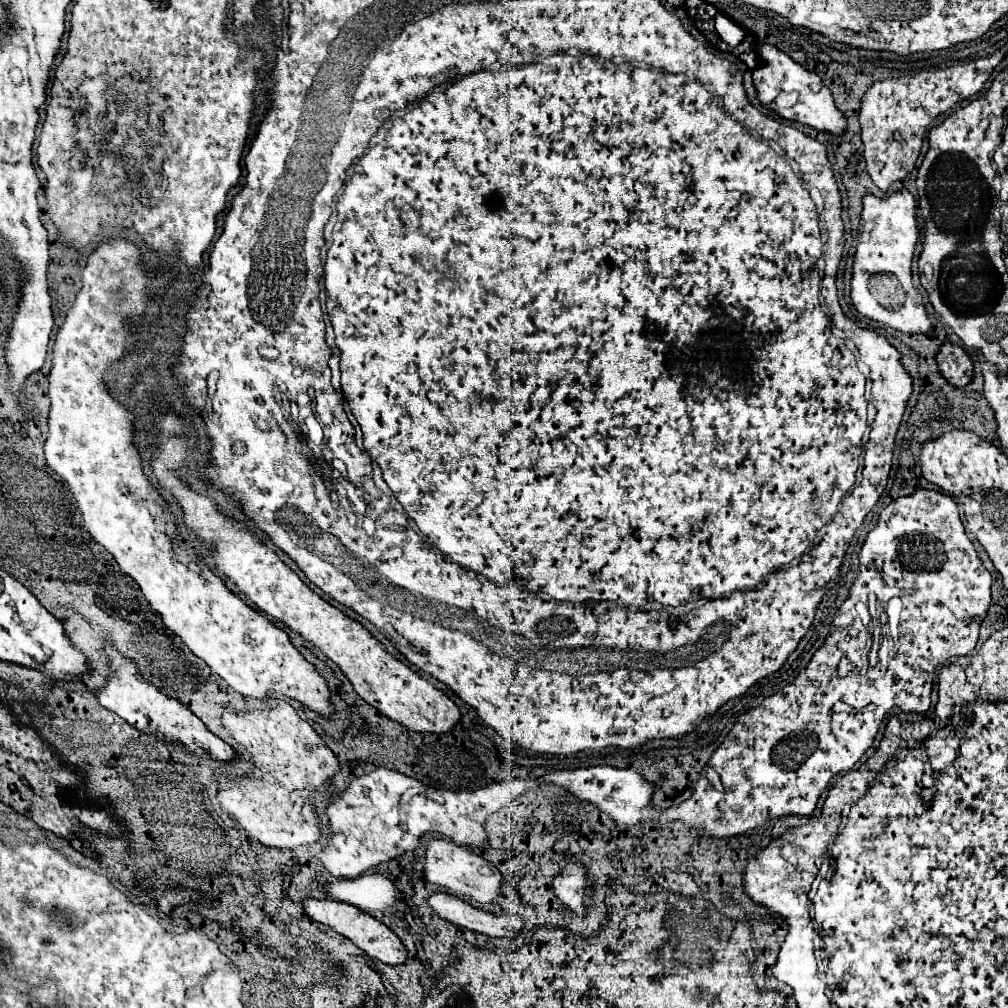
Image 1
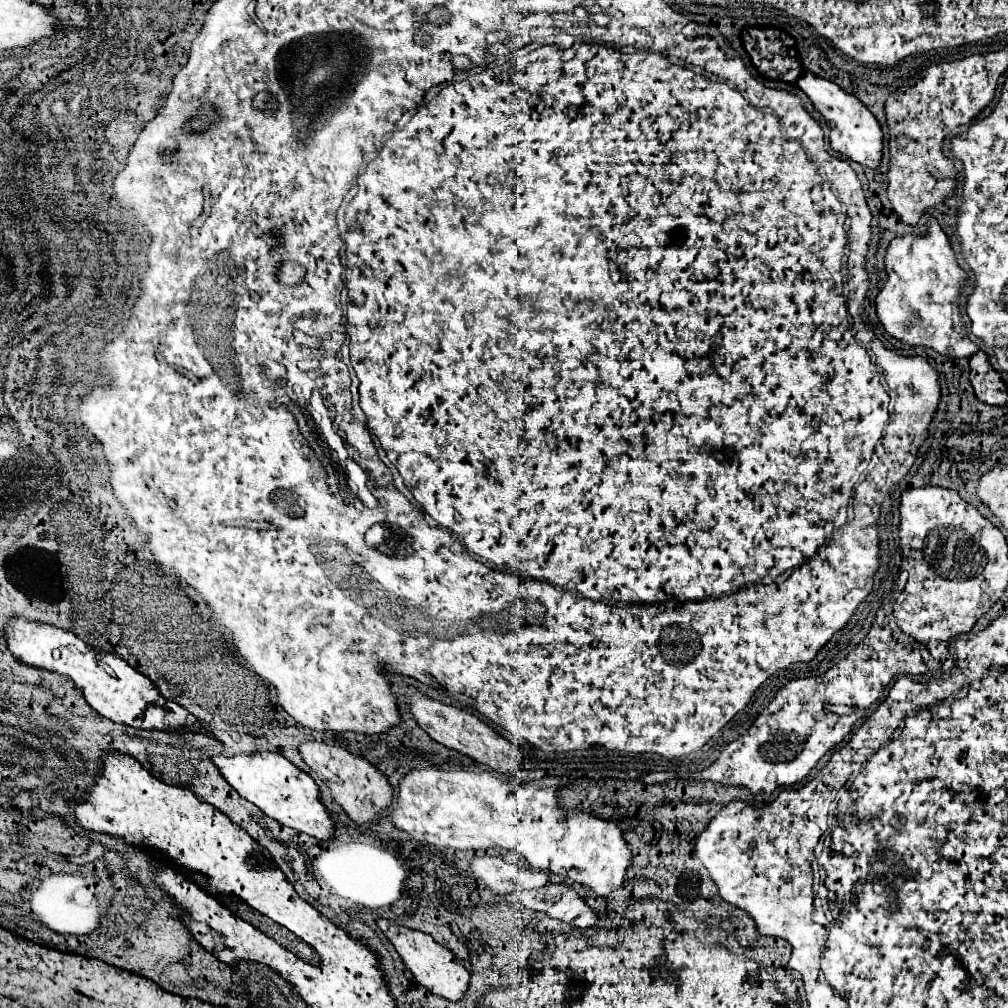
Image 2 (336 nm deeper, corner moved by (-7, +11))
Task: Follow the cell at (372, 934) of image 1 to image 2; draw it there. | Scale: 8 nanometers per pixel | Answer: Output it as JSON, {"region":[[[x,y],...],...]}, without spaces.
{"region":[[[378,918],[376,920],[378,928],[384,932],[384,936],[394,944],[396,952],[400,954],[402,962],[406,964],[406,968],[414,974],[416,982],[426,986],[432,994],[438,994],[442,998],[448,998],[448,1000],[460,1000],[468,988],[468,980],[470,980],[470,974],[468,970],[464,970],[464,966],[452,956],[452,952],[444,946],[440,946],[438,942],[434,942],[434,938],[430,934],[424,934],[424,932],[418,932],[418,930],[410,930],[410,928],[404,928],[400,924],[394,924],[386,918]]]}

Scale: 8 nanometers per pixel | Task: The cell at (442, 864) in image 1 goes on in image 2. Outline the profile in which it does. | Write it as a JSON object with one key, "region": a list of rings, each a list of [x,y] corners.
{"region":[[[476,856],[472,858],[468,870],[496,894],[512,894],[548,884],[546,872],[508,864],[500,856]]]}

